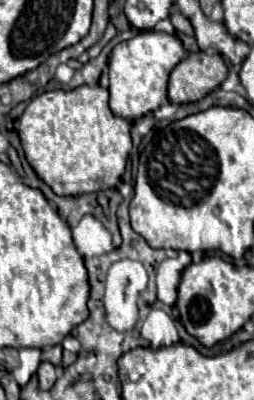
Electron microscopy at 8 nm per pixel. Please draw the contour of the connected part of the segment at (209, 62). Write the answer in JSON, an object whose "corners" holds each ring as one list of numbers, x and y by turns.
{"corners":[[188,53,170,73,168,97,172,103,192,103,218,89,228,67,220,53]]}

